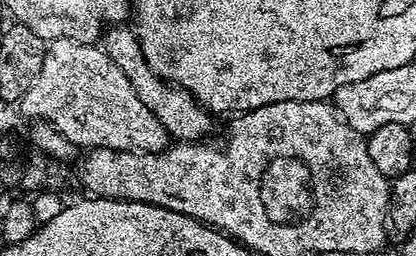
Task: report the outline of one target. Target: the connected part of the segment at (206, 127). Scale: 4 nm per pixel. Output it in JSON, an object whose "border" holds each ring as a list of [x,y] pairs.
{"border":[[[118,28],[115,29],[118,30],[115,34],[107,33],[105,35],[104,49],[106,55],[123,70],[124,75],[128,78],[128,83],[132,84],[133,91],[144,104],[144,108],[148,108],[148,111],[156,116],[171,139],[179,142],[196,142],[205,139],[209,135],[206,133],[214,126],[213,120],[215,121],[215,119],[212,117],[211,111],[200,105],[189,92],[181,90],[179,86],[154,73],[154,69],[150,67],[148,60],[142,54],[142,47],[138,45],[137,33],[133,29],[122,29],[126,28]]]}

